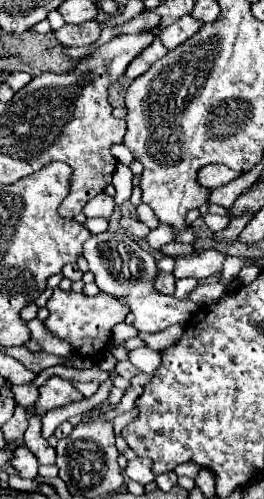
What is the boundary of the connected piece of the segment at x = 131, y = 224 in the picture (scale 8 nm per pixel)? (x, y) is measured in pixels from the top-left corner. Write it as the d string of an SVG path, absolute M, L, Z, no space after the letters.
M121 216L119 224L121 224L121 228L123 228L129 236L135 236L135 238L147 238L147 234L151 232L151 230L147 230L147 228L145 228L145 224L143 224L143 222L139 222L139 220L135 220L135 218Z

